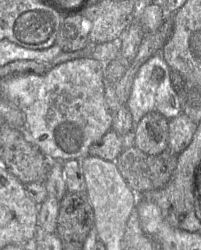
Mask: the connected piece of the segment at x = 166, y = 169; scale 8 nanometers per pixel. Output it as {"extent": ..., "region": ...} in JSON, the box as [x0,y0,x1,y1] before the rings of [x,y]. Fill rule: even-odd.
{"extent":[115,146,178,193],"region":[[[135,146],[124,149],[115,160],[128,186],[136,193],[157,190],[170,180],[177,165],[178,155],[168,149],[149,155]]]}

